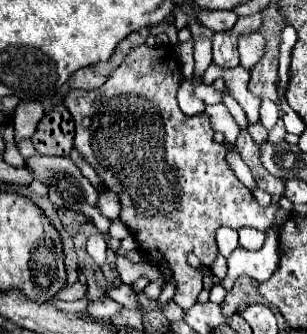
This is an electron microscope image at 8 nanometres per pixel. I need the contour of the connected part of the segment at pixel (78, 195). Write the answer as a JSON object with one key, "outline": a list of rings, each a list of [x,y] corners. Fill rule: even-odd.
{"outline":[[[34,155],[34,157],[26,159],[26,169],[34,175],[34,179],[42,181],[48,187],[48,195],[50,195],[50,201],[54,205],[64,207],[64,209],[72,209],[72,211],[80,211],[80,213],[88,215],[92,219],[92,223],[96,223],[98,231],[104,237],[108,237],[110,219],[104,217],[104,215],[100,215],[100,211],[96,207],[98,193],[90,185],[90,181],[86,177],[82,177],[82,171],[78,169],[78,165],[70,157],[42,157],[42,155]]]}

